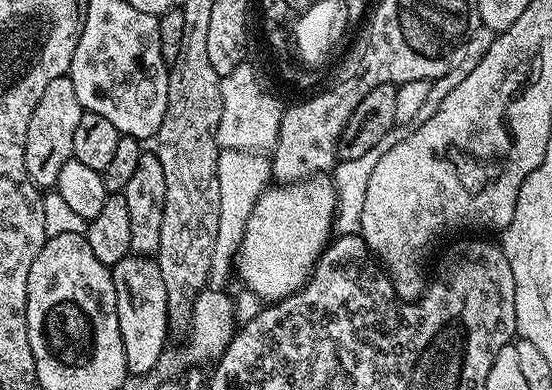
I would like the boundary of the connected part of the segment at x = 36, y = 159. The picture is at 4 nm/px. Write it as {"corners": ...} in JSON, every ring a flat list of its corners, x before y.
{"corners":[[69,74,51,81,44,89,36,109,32,109,32,121,28,121,28,137,24,145,24,161,28,177,39,189,57,188,60,169,64,161,71,159,74,154,72,137,76,133,76,125,80,125,82,113,82,106]]}

